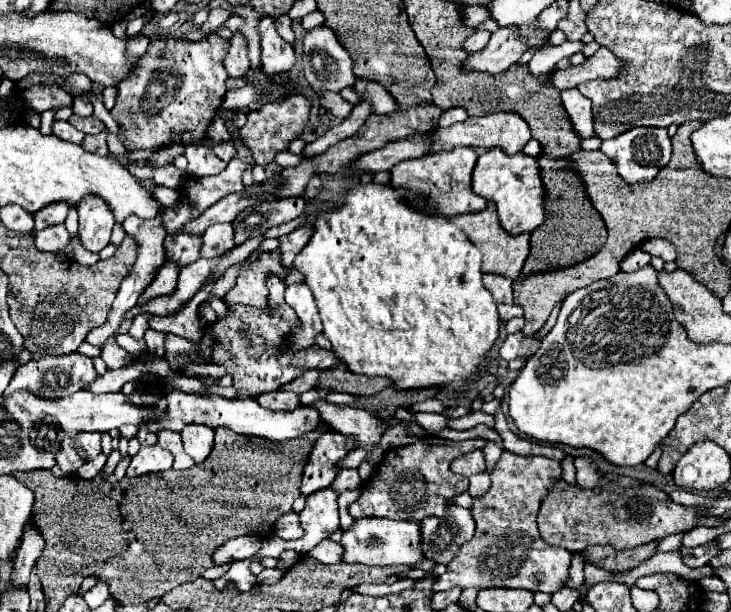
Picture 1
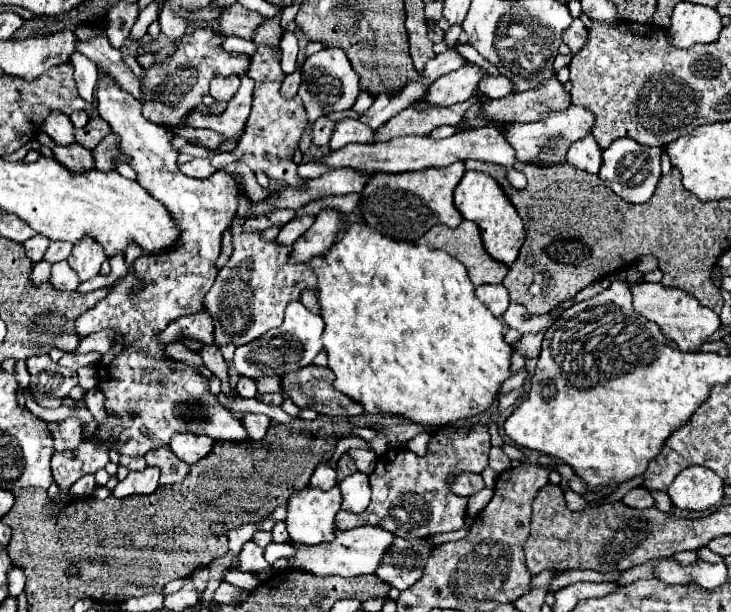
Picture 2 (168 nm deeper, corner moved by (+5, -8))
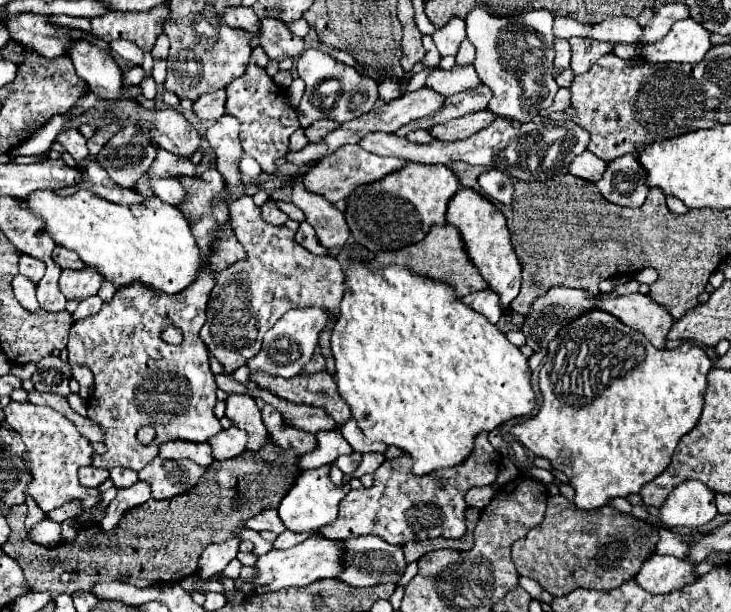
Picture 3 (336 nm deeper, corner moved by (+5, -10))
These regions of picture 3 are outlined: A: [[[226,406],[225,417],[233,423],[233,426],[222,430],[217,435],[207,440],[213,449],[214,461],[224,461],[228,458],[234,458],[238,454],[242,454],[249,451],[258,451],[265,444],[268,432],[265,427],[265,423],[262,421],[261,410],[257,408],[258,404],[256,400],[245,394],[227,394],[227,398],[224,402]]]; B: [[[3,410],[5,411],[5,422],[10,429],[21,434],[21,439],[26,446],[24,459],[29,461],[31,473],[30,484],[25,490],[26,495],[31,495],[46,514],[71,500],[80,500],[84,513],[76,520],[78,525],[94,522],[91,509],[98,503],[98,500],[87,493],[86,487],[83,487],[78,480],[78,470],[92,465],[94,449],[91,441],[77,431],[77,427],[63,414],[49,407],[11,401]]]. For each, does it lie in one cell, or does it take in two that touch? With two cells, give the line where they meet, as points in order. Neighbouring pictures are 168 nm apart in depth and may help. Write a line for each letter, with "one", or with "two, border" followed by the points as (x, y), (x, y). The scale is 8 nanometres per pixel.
A: two, border (233, 425), (242, 428), (247, 434), (246, 449)
B: one

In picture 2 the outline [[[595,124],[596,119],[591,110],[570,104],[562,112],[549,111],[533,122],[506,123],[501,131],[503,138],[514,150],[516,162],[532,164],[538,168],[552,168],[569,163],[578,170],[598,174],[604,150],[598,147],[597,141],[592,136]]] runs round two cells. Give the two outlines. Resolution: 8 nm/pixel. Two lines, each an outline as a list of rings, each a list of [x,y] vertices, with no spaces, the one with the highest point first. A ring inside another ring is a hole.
[[[570,104],[562,112],[549,111],[533,122],[506,123],[501,131],[503,138],[514,150],[516,162],[532,164],[538,168],[552,168],[567,163],[566,154],[571,144],[592,135],[595,124],[596,119],[591,110]]]
[[[592,135],[571,144],[566,154],[567,163],[578,170],[598,174],[603,162],[604,150],[598,147]]]

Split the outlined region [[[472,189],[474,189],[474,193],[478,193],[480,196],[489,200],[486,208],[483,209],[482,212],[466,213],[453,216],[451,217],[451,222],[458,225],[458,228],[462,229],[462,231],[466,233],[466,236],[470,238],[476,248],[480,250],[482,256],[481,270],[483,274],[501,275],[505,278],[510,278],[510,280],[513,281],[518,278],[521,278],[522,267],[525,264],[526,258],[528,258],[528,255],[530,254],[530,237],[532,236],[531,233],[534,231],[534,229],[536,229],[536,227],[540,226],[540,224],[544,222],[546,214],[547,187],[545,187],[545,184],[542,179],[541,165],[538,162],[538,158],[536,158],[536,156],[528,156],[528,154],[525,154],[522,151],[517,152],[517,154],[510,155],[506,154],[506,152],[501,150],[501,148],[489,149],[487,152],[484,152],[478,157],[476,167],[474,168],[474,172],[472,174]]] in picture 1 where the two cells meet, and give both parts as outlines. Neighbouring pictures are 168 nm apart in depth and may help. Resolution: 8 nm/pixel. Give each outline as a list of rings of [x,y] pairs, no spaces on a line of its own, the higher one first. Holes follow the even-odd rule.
[[[501,148],[489,149],[478,157],[472,174],[472,189],[474,193],[496,204],[500,225],[510,234],[532,233],[544,222],[547,187],[536,156],[528,156],[522,151],[510,155]]]
[[[488,201],[488,204],[482,212],[466,213],[451,217],[451,222],[458,225],[470,238],[472,243],[481,252],[481,270],[483,274],[496,274],[516,280],[521,278],[522,267],[526,258],[530,254],[530,232],[523,234],[510,234],[500,225],[500,219],[497,212],[497,206],[494,202]]]

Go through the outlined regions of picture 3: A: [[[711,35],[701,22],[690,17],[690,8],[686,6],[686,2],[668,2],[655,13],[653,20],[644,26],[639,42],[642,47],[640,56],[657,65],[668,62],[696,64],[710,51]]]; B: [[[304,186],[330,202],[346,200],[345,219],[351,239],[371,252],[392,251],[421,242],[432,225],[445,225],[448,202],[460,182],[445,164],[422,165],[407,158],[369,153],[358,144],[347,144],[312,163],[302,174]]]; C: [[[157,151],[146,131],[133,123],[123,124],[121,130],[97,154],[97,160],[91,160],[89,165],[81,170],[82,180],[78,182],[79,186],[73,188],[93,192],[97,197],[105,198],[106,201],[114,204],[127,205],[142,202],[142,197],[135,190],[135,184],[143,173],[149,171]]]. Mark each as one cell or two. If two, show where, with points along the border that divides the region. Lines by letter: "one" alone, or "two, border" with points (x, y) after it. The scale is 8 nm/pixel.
A: two, border (689, 17), (678, 19), (663, 37), (656, 41), (649, 41), (641, 46)
B: two, border (410, 162), (375, 181), (359, 185), (346, 199)
C: two, border (95, 161), (117, 184), (134, 189)

